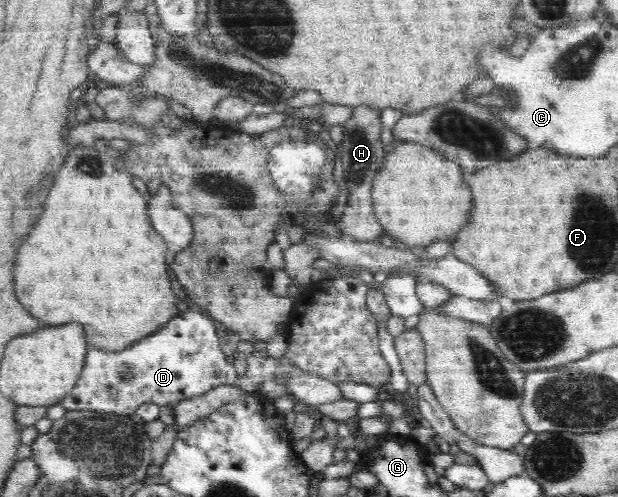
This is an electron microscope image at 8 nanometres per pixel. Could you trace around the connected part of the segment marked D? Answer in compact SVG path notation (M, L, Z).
M192 307L180 316L174 316L166 327L160 328L158 332L123 351L89 350L80 379L59 403L67 411L101 411L128 416L135 414L136 409L144 403L154 403L160 407L175 405L181 400L200 396L217 386L234 385L238 376L234 366L226 361L226 356L220 350L220 338L216 334L216 329L215 321L206 312Z

